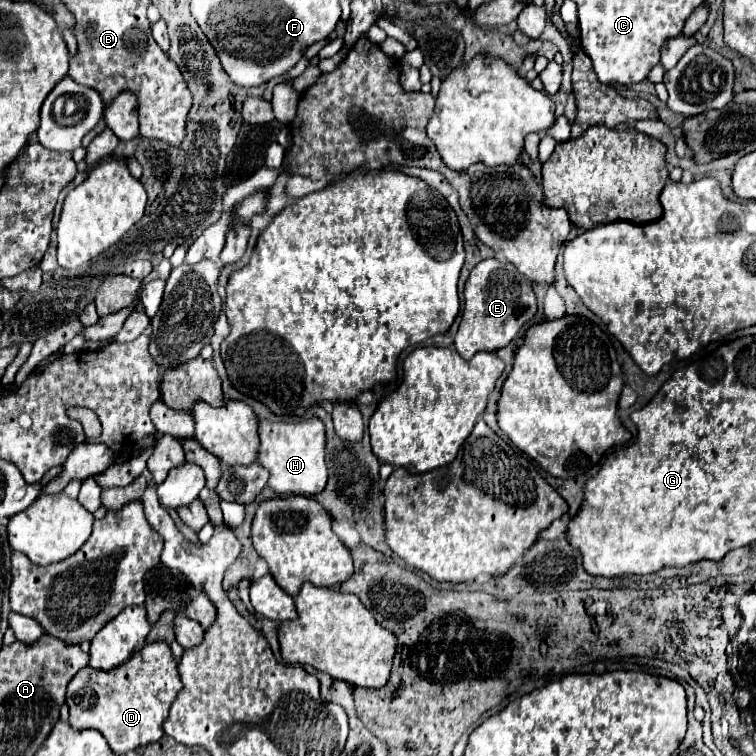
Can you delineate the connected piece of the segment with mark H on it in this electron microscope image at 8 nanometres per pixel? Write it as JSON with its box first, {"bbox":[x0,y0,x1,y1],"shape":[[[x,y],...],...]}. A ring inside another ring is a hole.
{"bbox":[258,418,328,496],"shape":[[[320,418],[300,420],[300,422],[272,422],[258,420],[260,448],[258,462],[270,472],[268,486],[276,494],[302,494],[314,496],[324,490],[328,480],[328,468],[324,462],[324,424]]]}

